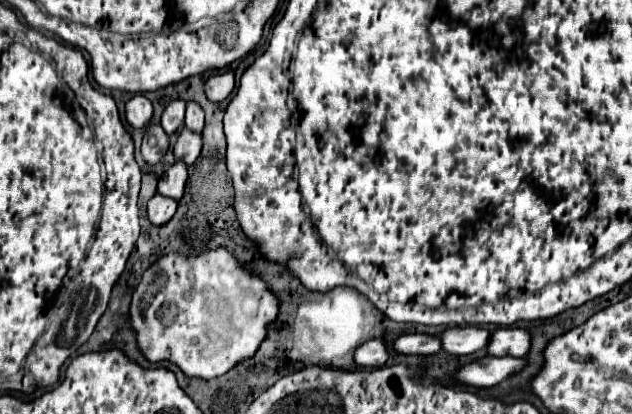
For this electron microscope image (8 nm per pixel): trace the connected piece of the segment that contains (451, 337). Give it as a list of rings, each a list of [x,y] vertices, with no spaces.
[[[448,327],[440,335],[442,349],[452,355],[470,355],[486,347],[490,337],[488,329],[480,327]]]

